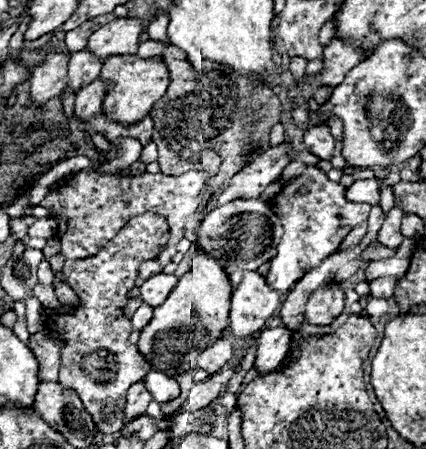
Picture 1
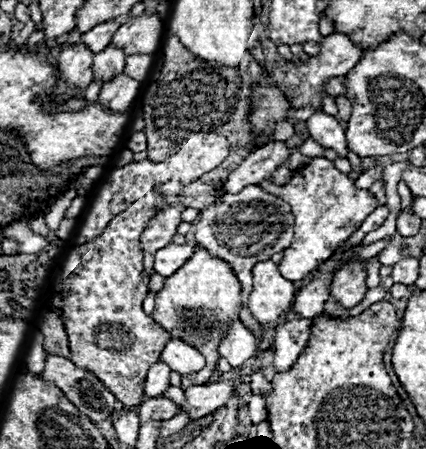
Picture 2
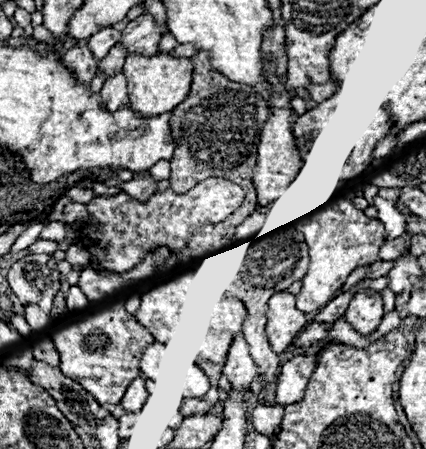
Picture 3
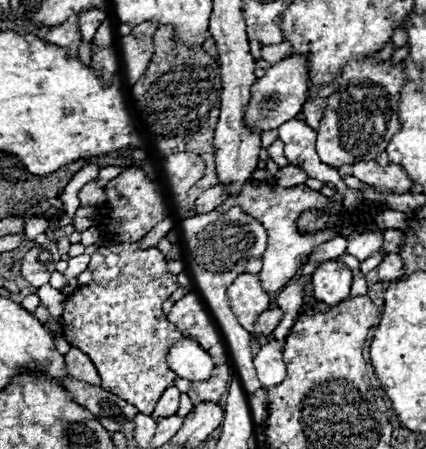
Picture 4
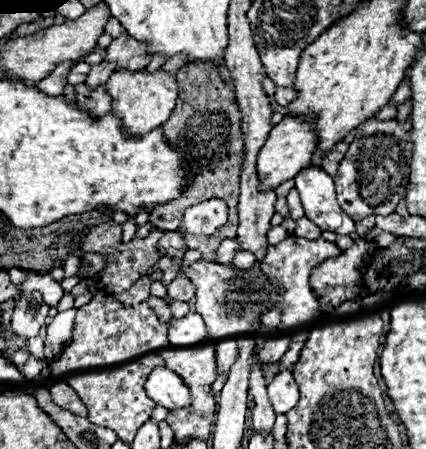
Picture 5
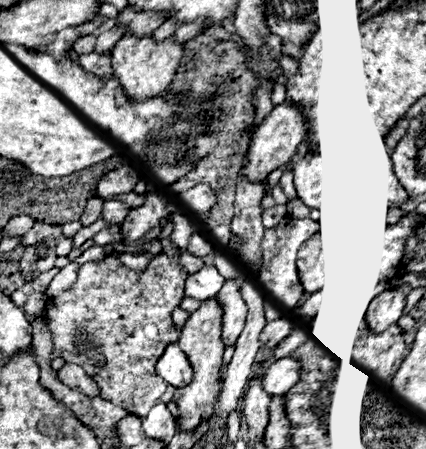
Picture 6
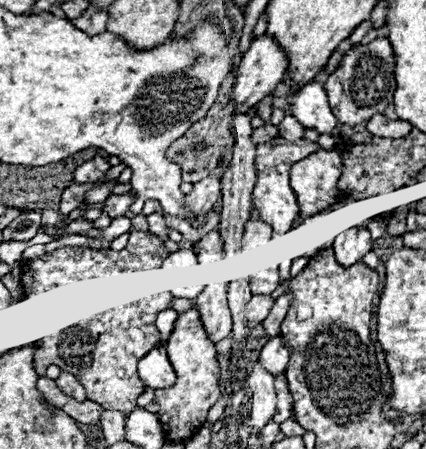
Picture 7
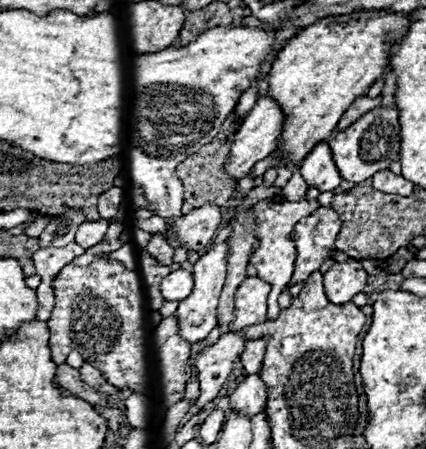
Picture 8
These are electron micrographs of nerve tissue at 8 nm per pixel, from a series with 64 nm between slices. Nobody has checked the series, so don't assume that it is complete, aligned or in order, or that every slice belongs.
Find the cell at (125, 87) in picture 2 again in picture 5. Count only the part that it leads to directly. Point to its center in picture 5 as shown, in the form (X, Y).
(97, 100)

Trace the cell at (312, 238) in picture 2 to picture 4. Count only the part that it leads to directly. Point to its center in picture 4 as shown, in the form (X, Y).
(279, 208)

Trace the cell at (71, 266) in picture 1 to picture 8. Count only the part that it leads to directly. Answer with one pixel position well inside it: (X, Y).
(120, 319)

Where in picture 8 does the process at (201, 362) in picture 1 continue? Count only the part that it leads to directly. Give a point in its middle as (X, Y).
(198, 312)

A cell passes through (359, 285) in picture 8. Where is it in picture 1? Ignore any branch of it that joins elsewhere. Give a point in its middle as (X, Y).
(328, 301)

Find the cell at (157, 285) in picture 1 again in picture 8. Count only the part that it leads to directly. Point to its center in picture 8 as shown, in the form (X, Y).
(178, 287)

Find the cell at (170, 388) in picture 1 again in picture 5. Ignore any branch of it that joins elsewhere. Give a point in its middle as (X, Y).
(166, 388)

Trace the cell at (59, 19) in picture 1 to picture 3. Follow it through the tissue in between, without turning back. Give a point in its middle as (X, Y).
(58, 9)

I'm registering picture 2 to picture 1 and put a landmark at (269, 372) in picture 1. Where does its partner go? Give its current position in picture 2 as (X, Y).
(293, 362)

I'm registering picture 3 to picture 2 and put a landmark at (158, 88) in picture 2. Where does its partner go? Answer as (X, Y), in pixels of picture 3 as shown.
(184, 111)

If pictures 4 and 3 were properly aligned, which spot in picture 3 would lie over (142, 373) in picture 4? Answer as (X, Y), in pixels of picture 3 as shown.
(103, 365)

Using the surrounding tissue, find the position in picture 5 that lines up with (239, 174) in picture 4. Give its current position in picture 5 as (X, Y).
(259, 222)

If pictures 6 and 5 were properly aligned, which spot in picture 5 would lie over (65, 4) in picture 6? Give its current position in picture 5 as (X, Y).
(55, 35)

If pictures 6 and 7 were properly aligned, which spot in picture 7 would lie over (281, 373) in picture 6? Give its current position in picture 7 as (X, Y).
(278, 343)

